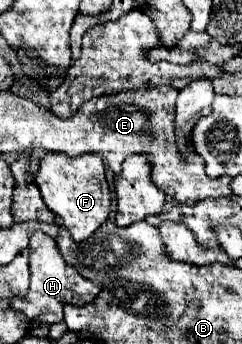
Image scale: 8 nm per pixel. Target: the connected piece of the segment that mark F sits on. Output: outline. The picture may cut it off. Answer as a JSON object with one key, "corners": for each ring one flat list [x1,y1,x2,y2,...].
{"corners":[[46,153,40,161,36,183,48,209,64,221,64,227,70,231,76,243,88,239,110,215,112,195,106,181,104,161,98,155,68,157,68,155]]}

